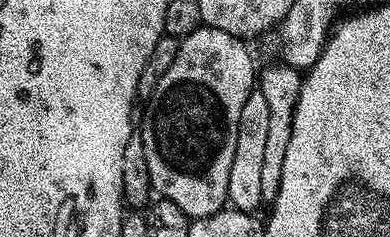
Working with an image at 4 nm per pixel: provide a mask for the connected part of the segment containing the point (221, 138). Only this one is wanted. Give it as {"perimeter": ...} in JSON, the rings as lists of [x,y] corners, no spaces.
{"perimeter":[[[206,25],[198,27],[193,33],[182,36],[179,39],[177,55],[173,60],[173,65],[166,70],[165,75],[157,81],[155,92],[150,99],[146,100],[147,112],[143,115],[143,128],[141,134],[145,145],[145,161],[149,161],[149,181],[151,190],[158,198],[173,201],[181,213],[187,215],[188,220],[194,221],[201,217],[209,217],[213,213],[224,210],[228,206],[227,194],[229,193],[229,169],[233,166],[233,152],[237,150],[237,121],[241,121],[241,109],[245,101],[251,96],[253,88],[257,83],[257,66],[251,60],[251,51],[244,40],[233,37],[221,29],[213,29]]]}

